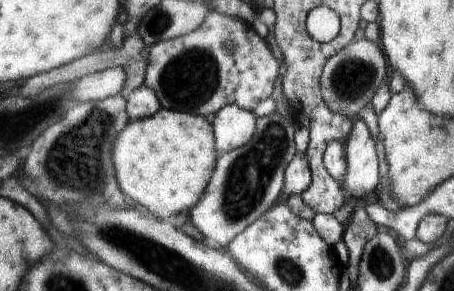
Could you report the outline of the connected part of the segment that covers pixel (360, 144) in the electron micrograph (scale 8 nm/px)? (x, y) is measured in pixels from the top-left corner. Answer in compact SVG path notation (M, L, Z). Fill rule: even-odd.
M360 115L353 121L344 143L346 172L341 182L345 191L356 199L361 196L366 198L381 185L375 142Z

